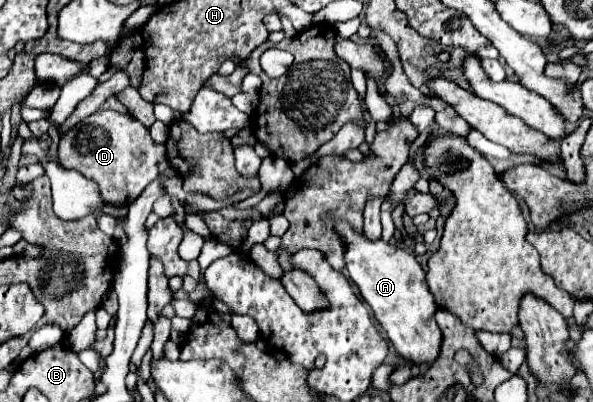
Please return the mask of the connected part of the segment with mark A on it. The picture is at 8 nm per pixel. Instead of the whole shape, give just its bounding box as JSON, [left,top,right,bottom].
[334,221,442,363]

